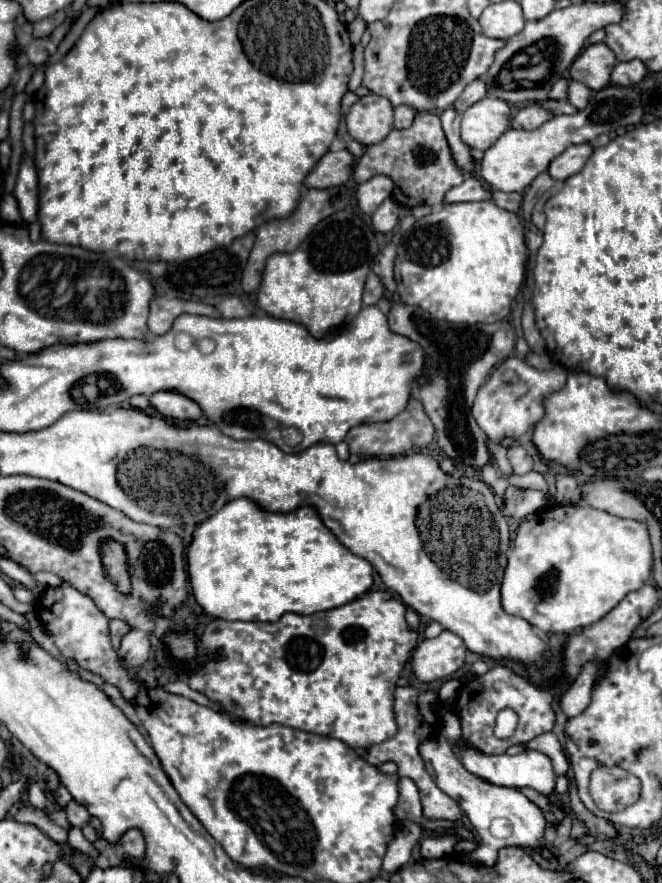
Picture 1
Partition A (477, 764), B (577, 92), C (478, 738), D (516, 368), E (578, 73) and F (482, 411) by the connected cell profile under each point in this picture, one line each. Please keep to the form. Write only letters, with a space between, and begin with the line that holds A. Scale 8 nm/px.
A
B
C
D F
E

